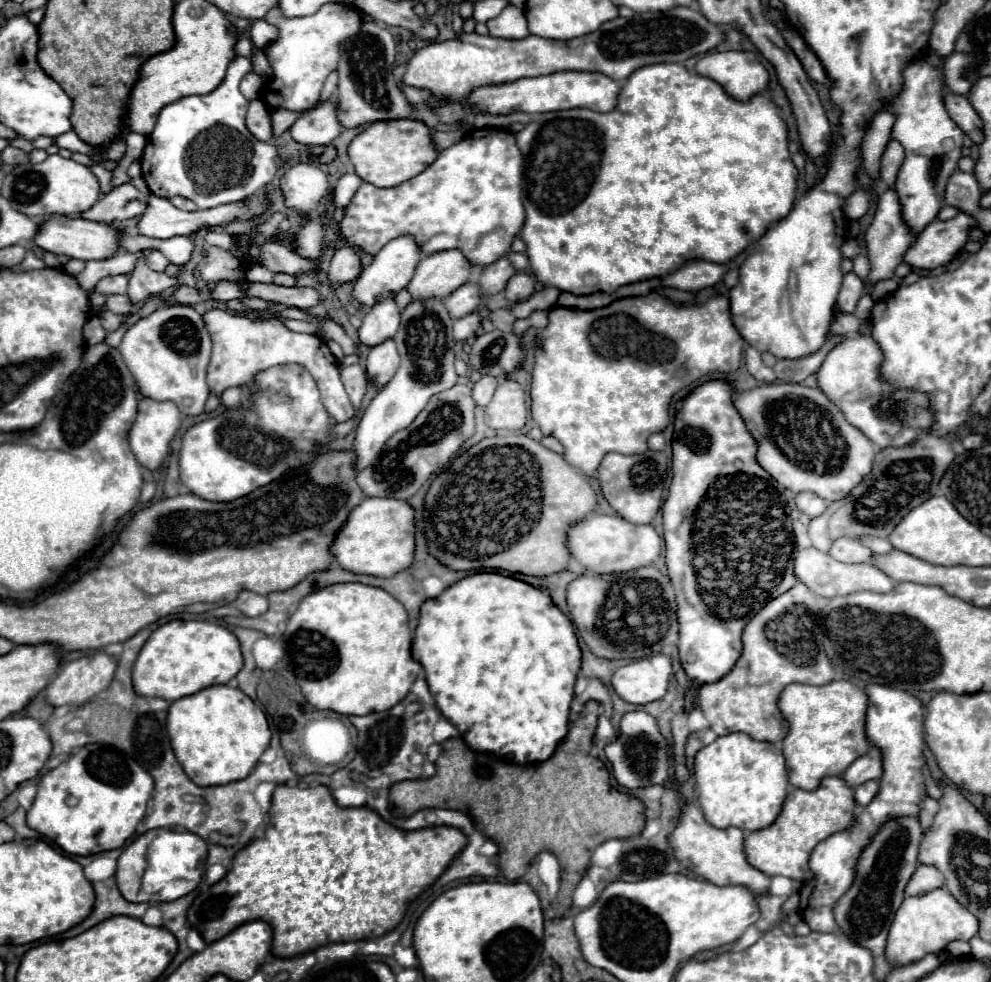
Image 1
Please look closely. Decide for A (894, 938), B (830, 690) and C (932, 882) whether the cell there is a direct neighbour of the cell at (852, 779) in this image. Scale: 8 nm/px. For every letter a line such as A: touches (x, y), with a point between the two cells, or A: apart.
A: apart
B: touches (856, 758)
C: apart

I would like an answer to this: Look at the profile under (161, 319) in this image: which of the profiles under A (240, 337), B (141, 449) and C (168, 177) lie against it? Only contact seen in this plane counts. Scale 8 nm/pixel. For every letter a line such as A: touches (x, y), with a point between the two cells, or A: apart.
A: touches (210, 353)
B: touches (167, 400)
C: apart

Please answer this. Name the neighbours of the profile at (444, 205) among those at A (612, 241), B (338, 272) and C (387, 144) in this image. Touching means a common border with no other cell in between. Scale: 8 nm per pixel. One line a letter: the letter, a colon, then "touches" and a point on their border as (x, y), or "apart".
A: touches (521, 182)
B: touches (352, 247)
C: touches (404, 180)

